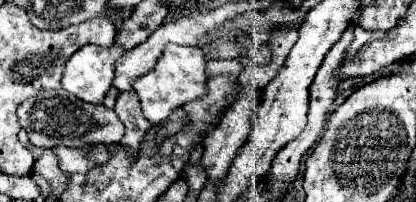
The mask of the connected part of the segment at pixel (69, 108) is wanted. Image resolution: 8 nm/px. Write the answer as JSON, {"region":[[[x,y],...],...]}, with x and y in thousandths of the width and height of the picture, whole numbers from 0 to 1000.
{"region":[[[154,441],[106,450],[91,460],[87,480],[72,480],[67,500],[58,500],[58,520],[48,520],[38,569],[53,639],[67,658],[72,708],[96,738],[115,738],[130,718],[202,728],[212,708],[264,718],[288,708],[288,688],[298,678],[298,619],[269,540],[255,540],[250,520],[202,510],[188,480],[154,460]]]}

